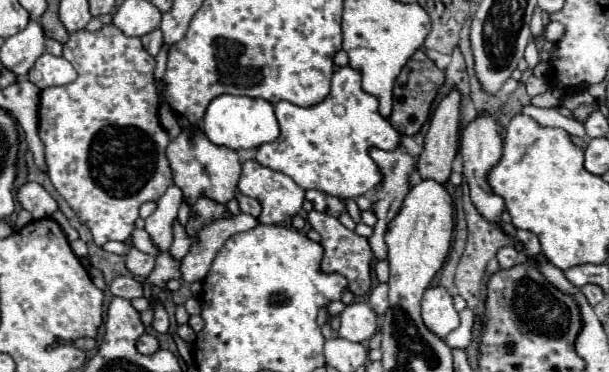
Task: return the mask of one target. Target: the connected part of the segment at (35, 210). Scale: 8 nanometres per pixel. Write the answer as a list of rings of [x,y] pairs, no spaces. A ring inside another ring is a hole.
[[[27,181],[17,189],[17,201],[33,215],[33,219],[51,217],[57,211],[57,201],[35,181]]]

